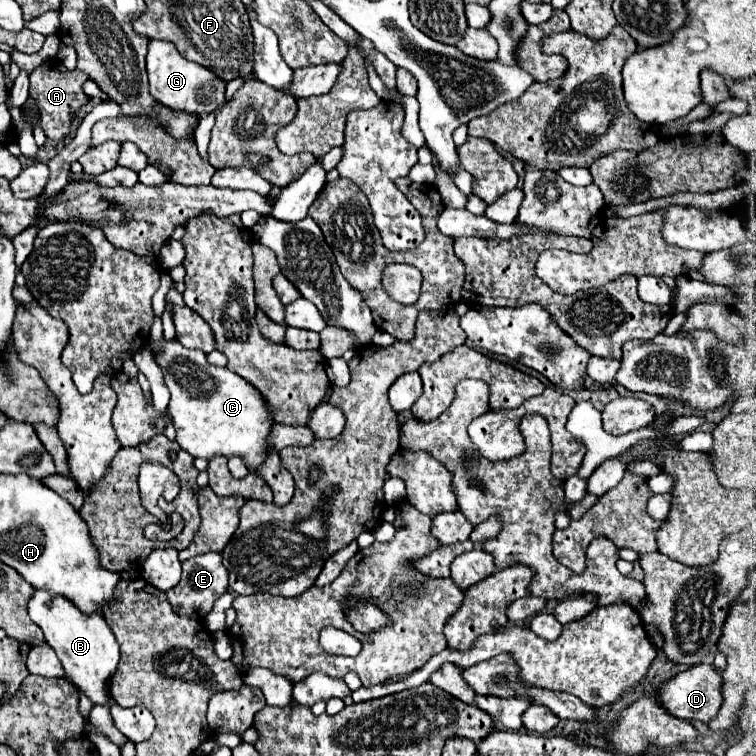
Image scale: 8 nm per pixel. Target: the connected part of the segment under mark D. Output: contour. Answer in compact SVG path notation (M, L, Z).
M698 664L686 672L680 672L678 676L674 676L672 680L668 680L660 690L658 690L658 702L668 708L668 712L676 718L682 720L702 720L702 722L710 722L714 720L714 716L718 714L718 708L722 704L722 676L718 670L714 670L714 666L708 664Z

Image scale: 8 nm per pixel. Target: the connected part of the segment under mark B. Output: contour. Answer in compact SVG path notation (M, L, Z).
M34 590L28 602L28 616L44 632L44 642L58 654L66 670L66 678L70 678L94 704L108 704L108 678L118 666L120 648L104 616L86 616L64 596L52 596L52 592L46 590Z

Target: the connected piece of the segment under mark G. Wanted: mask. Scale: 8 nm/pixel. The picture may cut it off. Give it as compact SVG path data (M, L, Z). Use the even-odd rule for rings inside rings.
M150 40L146 68L150 78L150 94L172 110L186 110L192 114L208 116L210 112L216 112L218 108L226 106L226 82L214 76L214 72L210 72L208 68L180 56L180 52L170 42Z

